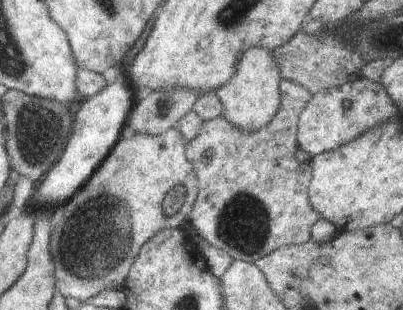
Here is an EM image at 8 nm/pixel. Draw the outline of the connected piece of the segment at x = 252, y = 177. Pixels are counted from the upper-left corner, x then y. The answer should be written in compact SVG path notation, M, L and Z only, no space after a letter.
M289 79L280 80L280 105L275 113L275 116L261 128L254 131L244 131L243 129L233 126L225 117L219 116L206 120L203 122L201 132L187 144L186 157L190 160L191 164L195 168L196 181L198 182L198 193L194 200L191 212L188 216L188 220L185 226L191 226L195 228L198 234L197 236L197 248L201 250L203 258L205 259L208 269L219 279L220 276L231 266L233 260L245 261L248 263L255 263L255 260L259 257L265 256L275 249L289 246L289 245L302 245L307 243L309 239L313 239L316 243L321 244L330 241L335 236L336 226L332 225L328 220L321 218L318 212L311 206L308 197L308 186L311 178L312 166L310 161L297 160L296 152L298 146L298 120L301 111L305 108L305 105L311 100L313 94L309 92L303 85L296 83Z

